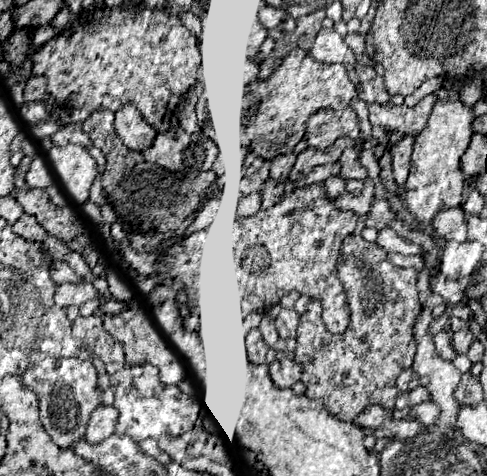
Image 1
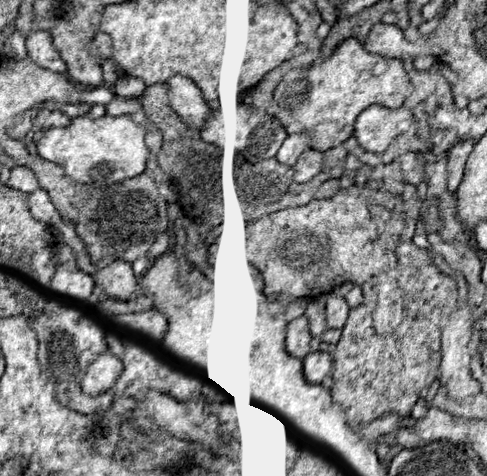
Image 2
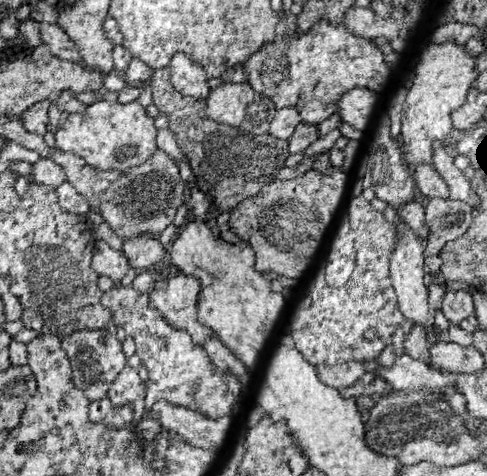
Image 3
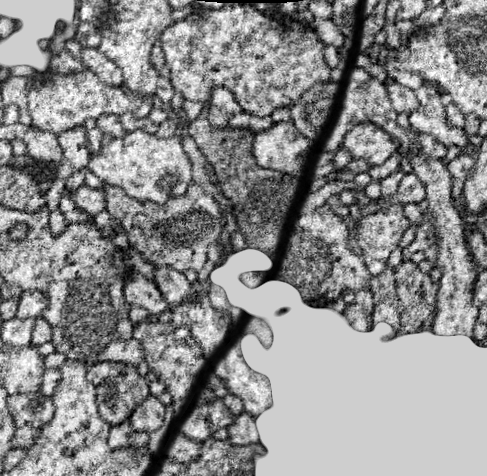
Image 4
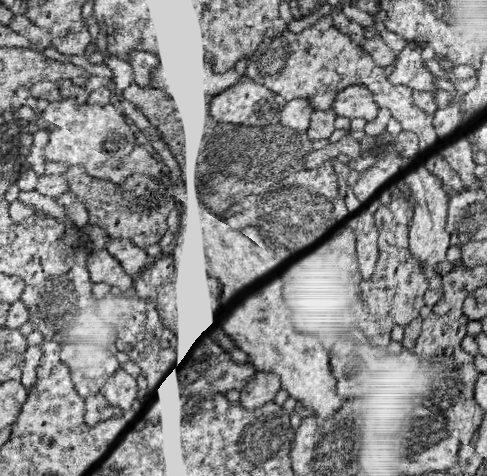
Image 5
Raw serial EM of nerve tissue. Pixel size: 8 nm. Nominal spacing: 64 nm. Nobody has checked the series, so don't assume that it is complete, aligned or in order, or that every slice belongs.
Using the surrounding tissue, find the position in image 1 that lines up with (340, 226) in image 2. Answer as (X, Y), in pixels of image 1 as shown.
(286, 231)

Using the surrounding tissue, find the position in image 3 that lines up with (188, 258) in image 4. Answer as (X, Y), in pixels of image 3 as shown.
(151, 222)

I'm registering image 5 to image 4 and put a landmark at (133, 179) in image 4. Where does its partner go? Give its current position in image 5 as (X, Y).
(89, 159)

